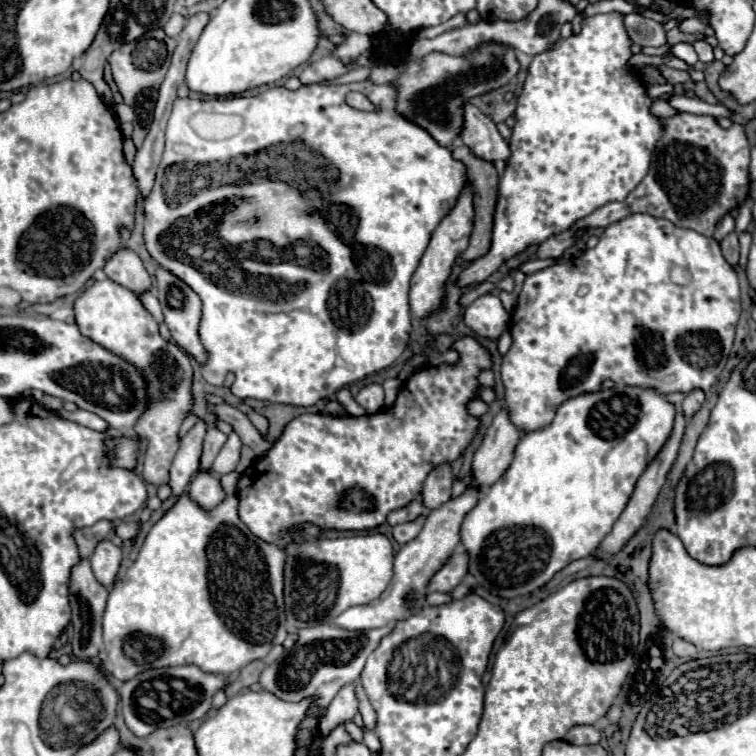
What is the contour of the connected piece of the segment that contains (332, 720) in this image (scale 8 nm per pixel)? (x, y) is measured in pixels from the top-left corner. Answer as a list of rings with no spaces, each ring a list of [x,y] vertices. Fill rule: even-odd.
[[[347,685],[347,687],[343,687],[339,691],[339,695],[335,695],[335,699],[327,707],[325,715],[321,717],[321,721],[319,721],[319,737],[327,737],[335,727],[345,723],[347,719],[353,719],[355,713],[357,713],[355,691],[353,691],[353,685]]]

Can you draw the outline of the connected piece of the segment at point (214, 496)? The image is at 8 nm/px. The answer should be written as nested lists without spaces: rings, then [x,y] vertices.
[[[201,473],[199,477],[191,479],[189,497],[205,511],[211,511],[225,499],[225,491],[221,489],[219,479],[213,473]]]

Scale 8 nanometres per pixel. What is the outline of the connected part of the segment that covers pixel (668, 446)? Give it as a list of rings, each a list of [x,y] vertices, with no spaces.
[[[677,411],[677,415],[675,415],[675,425],[673,425],[673,431],[671,431],[667,443],[661,447],[661,451],[655,455],[655,459],[647,465],[647,469],[643,471],[643,475],[637,479],[637,483],[635,483],[635,491],[633,491],[633,495],[631,495],[627,507],[623,509],[621,517],[617,519],[617,523],[615,523],[613,529],[611,529],[611,533],[603,539],[603,543],[601,543],[599,551],[597,551],[597,557],[599,557],[599,559],[601,559],[601,557],[607,557],[607,555],[613,555],[615,551],[619,551],[619,549],[631,539],[631,535],[641,527],[641,523],[645,521],[649,509],[653,507],[653,503],[655,503],[655,499],[657,499],[659,489],[663,487],[663,483],[665,483],[665,479],[667,479],[667,473],[669,473],[671,465],[675,463],[675,457],[677,457],[677,451],[679,451],[679,443],[681,443],[681,437],[683,437],[685,423],[687,423],[685,415],[683,415],[681,411]]]

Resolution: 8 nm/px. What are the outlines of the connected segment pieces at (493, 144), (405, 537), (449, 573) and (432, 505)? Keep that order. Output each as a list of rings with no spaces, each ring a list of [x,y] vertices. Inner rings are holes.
[[[465,105],[465,127],[461,133],[461,141],[475,151],[481,159],[487,159],[489,163],[499,163],[509,159],[509,145],[499,135],[495,123],[481,113],[475,105]]]
[[[419,515],[419,517],[413,519],[413,521],[407,521],[407,523],[401,523],[401,525],[395,525],[395,527],[393,527],[393,537],[395,537],[401,545],[403,545],[403,543],[409,543],[409,541],[415,539],[417,533],[421,531],[423,521],[425,521],[425,515]]]
[[[455,551],[451,559],[431,577],[431,583],[427,585],[429,591],[443,591],[449,593],[453,587],[459,585],[459,581],[467,575],[467,553],[465,551]]]
[[[441,463],[425,479],[425,485],[423,485],[423,491],[421,491],[425,507],[427,509],[437,509],[445,501],[449,501],[451,485],[453,485],[451,465],[449,463]]]

